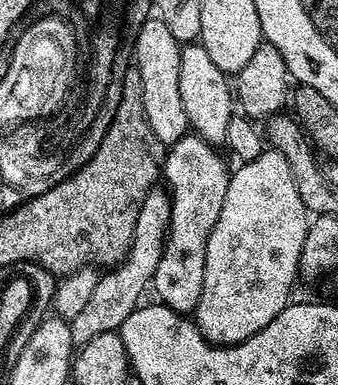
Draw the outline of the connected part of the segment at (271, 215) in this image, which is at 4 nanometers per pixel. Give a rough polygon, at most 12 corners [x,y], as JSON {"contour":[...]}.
{"contour":[[273,148],[230,176],[192,318],[235,346],[299,281],[308,211]]}

